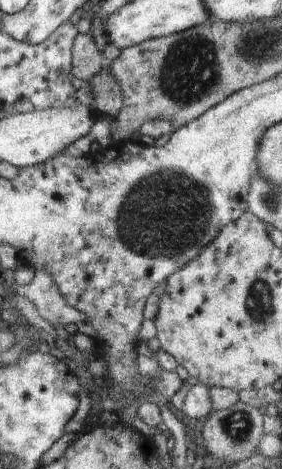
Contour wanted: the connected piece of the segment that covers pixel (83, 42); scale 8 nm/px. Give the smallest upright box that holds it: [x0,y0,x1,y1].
[72,33,102,82]

